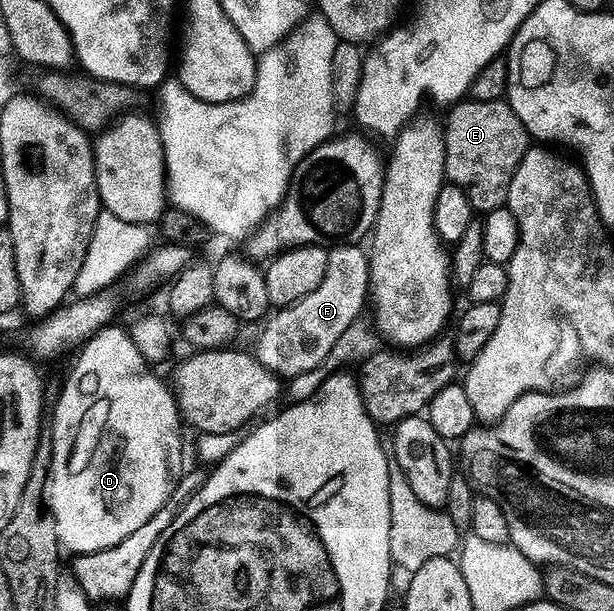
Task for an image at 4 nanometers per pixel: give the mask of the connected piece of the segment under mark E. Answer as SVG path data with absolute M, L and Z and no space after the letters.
M462 98L448 109L449 117L443 120L445 137L445 178L448 183L459 186L471 202L474 213L484 214L496 208L506 207L511 190L511 178L523 158L525 151L531 147L529 131L519 122L515 110L511 110L508 99L479 101Z

